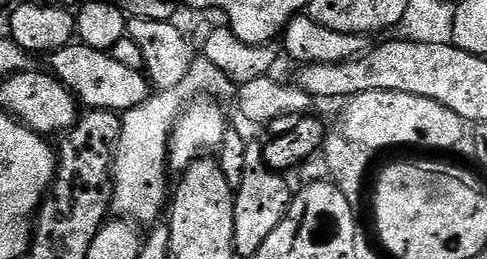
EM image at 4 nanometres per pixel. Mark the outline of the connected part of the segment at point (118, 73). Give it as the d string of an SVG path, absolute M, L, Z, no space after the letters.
M72 43L50 54L48 68L56 79L90 110L124 113L149 99L151 84L144 72L129 69L115 61L108 52L91 49L82 43Z

